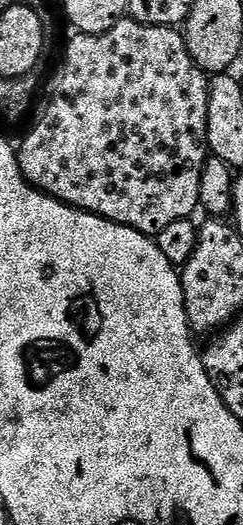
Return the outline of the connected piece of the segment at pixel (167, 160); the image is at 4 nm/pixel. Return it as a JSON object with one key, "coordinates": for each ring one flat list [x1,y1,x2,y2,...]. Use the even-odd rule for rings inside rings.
{"coordinates":[[132,18,118,20,111,30,103,34,74,35,74,40,65,48,65,57,53,76,53,85,49,88,49,101,37,120,37,125,30,130,17,152,17,165,21,173,25,175,25,181,32,188,45,192,48,196,54,196,72,208,82,208,85,212,93,212,104,220,114,220,117,224,125,224,136,232,142,232,145,236,156,237,166,226,176,220,190,219,200,205,200,179,203,177,205,161,211,156,209,143,207,142,207,106,209,105,210,77,191,58,189,47,184,35,176,27,164,24,141,24]]}

